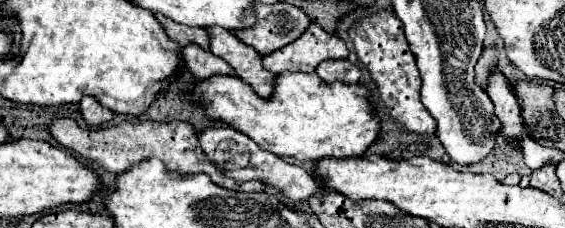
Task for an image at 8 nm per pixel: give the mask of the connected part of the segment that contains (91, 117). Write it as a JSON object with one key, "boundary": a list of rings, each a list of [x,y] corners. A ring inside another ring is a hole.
{"boundary":[[[85,95],[85,97],[81,99],[79,109],[81,109],[81,113],[83,113],[83,117],[85,117],[85,121],[87,121],[89,125],[103,125],[103,123],[111,121],[111,117],[113,117],[113,111],[107,109],[107,107],[103,107],[103,105],[101,105],[95,97],[91,97],[91,95]]]}

